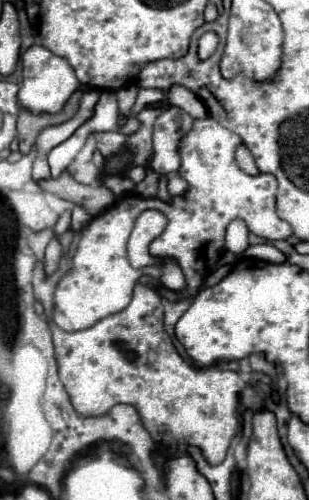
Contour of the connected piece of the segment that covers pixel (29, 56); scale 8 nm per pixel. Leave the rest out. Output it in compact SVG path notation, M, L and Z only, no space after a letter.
M33 44L21 56L23 64L23 86L17 94L17 104L31 114L57 114L63 110L65 102L71 98L75 90L81 88L81 82L75 78L75 70L65 58L51 54L45 46Z

